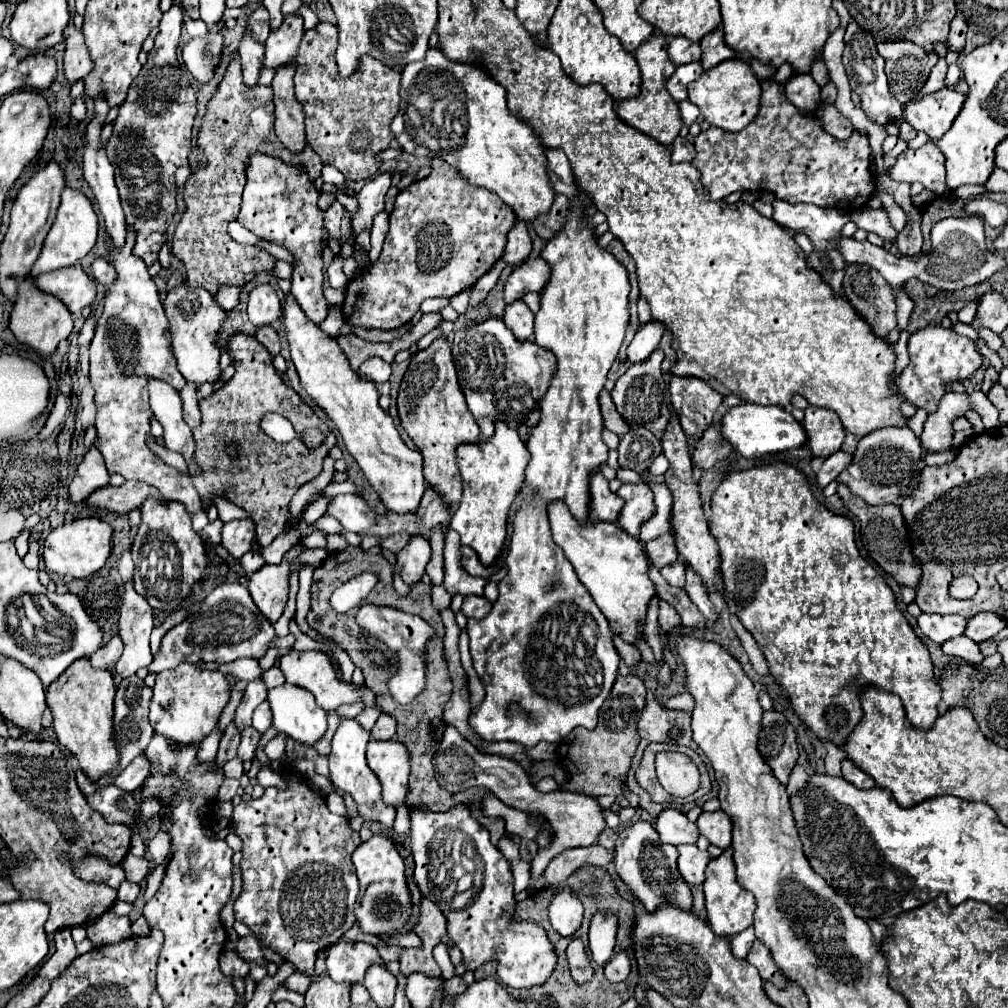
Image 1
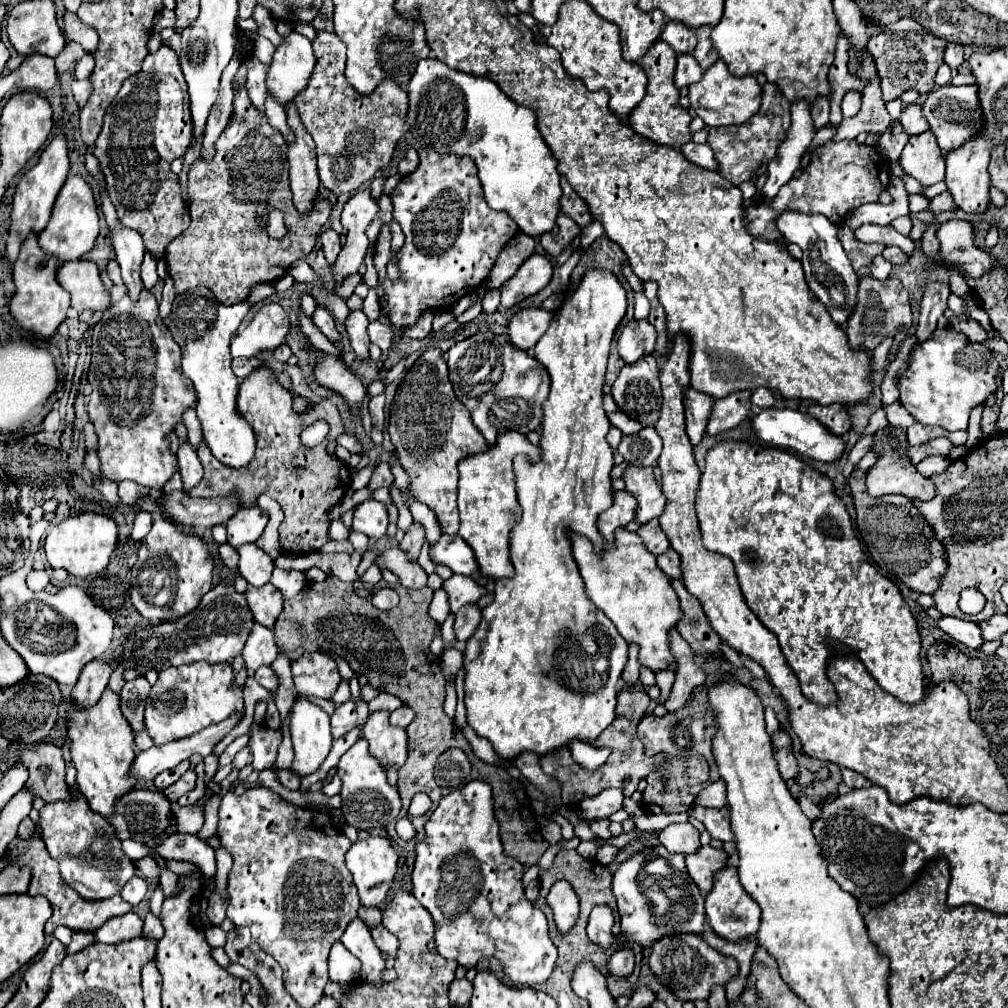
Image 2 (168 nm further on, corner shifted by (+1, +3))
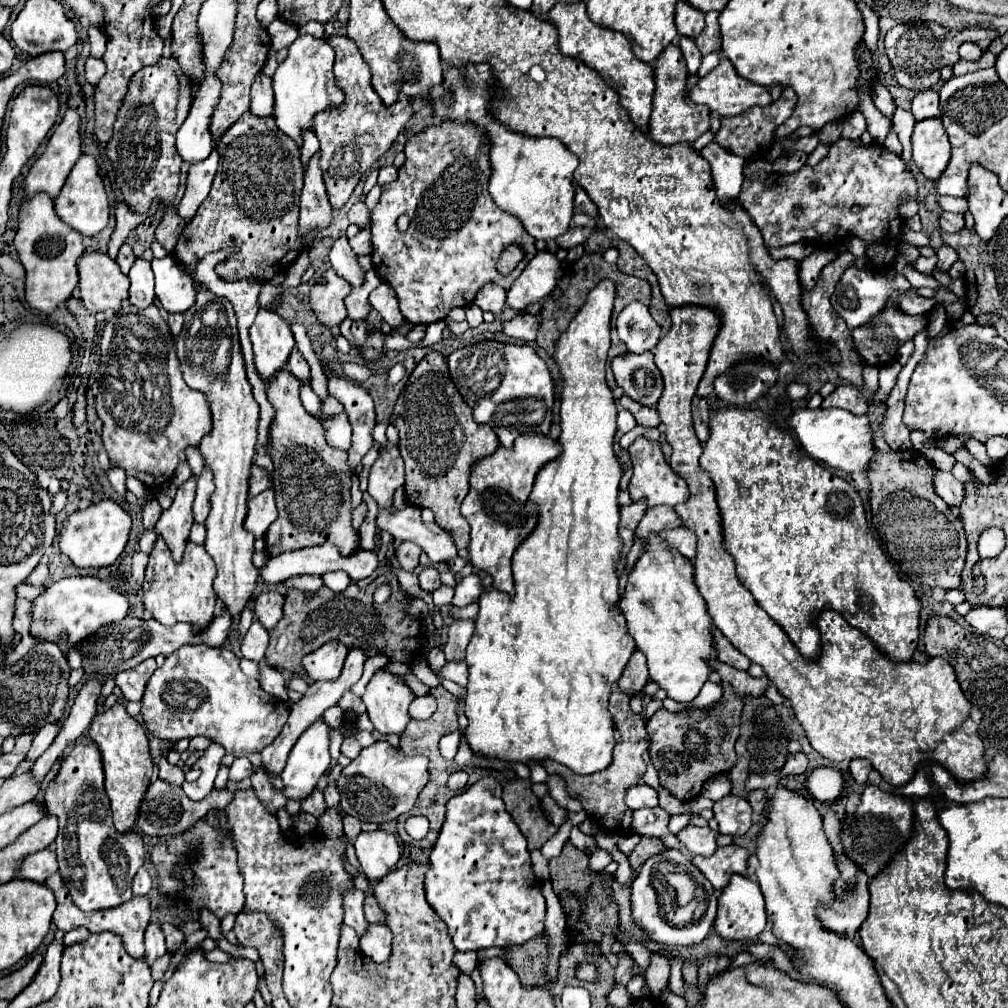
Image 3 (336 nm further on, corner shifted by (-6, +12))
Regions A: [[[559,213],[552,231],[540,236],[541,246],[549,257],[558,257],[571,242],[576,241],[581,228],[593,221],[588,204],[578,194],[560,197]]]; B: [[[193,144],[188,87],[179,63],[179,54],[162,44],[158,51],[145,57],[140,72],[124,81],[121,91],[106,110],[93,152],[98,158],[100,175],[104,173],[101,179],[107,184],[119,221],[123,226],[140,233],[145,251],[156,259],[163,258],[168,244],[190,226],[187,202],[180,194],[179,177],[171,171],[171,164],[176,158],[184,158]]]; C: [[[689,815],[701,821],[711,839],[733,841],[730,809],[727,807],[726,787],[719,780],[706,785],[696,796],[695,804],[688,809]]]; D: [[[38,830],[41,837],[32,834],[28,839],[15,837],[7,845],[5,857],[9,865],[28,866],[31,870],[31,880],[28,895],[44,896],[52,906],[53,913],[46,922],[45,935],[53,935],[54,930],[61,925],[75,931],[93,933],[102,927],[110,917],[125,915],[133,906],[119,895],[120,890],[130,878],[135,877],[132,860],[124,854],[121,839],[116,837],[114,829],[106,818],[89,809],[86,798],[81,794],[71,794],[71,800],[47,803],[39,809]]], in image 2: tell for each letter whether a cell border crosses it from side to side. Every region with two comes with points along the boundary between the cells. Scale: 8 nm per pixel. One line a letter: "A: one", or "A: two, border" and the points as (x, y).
A: two, border (561, 212), (563, 211), (567, 214), (580, 228)
B: one
C: two, border (695, 804), (715, 808), (726, 806)
D: two, border (41, 837), (47, 853), (56, 862), (60, 876), (81, 897), (93, 901), (118, 894)

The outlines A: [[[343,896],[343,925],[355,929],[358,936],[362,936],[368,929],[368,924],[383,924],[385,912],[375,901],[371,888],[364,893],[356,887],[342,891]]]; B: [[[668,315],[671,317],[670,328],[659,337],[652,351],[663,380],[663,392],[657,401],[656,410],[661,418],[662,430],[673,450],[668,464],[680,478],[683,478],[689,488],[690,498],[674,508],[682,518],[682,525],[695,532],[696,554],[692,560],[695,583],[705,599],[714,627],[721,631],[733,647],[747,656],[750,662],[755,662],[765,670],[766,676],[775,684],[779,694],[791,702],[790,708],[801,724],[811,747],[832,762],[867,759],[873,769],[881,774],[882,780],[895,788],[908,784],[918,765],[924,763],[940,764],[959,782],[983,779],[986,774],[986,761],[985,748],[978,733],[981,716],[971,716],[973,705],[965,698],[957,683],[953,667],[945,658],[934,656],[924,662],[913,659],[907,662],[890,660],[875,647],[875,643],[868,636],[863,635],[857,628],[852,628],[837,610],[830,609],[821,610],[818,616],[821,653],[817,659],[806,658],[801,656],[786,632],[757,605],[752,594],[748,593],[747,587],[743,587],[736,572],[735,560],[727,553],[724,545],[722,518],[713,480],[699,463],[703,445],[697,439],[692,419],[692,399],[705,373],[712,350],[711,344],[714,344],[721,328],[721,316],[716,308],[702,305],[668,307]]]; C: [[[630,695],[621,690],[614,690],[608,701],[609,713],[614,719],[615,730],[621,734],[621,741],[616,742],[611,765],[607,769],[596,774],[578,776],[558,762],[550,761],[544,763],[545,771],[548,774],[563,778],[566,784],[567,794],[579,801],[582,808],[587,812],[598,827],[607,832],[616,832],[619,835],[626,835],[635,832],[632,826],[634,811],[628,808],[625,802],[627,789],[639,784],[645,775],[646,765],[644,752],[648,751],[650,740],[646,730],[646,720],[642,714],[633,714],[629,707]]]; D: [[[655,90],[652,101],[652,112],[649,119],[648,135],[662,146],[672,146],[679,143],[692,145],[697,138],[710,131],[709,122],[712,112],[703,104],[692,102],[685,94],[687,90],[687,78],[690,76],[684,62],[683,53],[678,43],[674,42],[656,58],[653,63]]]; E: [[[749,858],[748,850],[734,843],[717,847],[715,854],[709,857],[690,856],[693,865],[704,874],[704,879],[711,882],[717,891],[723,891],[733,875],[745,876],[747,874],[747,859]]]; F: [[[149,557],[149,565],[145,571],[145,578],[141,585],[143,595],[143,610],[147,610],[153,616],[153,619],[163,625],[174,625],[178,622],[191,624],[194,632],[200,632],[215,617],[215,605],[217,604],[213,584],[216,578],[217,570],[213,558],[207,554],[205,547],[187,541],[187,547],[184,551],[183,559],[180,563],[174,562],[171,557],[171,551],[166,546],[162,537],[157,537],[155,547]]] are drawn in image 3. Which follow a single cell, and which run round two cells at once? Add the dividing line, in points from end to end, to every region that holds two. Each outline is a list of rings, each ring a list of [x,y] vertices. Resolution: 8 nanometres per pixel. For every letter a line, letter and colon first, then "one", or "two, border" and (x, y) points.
A: two, border (364, 893), (362, 909), (368, 923)
B: one
C: one
D: one
E: one
F: one

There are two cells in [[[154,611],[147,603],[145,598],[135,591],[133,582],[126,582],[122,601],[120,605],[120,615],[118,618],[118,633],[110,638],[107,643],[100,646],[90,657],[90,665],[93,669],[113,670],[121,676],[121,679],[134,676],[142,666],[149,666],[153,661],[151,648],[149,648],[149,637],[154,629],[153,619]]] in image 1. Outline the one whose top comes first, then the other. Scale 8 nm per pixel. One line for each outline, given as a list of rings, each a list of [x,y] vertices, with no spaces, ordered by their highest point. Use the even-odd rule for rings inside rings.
[[[126,582],[117,633],[123,641],[124,650],[113,667],[113,672],[121,676],[121,679],[134,676],[139,668],[148,667],[153,661],[149,637],[154,629],[154,617],[151,606],[135,591],[134,583]]]
[[[117,634],[110,638],[107,643],[100,646],[90,657],[90,665],[93,669],[113,670],[114,665],[118,662],[123,653],[124,645],[121,637]]]

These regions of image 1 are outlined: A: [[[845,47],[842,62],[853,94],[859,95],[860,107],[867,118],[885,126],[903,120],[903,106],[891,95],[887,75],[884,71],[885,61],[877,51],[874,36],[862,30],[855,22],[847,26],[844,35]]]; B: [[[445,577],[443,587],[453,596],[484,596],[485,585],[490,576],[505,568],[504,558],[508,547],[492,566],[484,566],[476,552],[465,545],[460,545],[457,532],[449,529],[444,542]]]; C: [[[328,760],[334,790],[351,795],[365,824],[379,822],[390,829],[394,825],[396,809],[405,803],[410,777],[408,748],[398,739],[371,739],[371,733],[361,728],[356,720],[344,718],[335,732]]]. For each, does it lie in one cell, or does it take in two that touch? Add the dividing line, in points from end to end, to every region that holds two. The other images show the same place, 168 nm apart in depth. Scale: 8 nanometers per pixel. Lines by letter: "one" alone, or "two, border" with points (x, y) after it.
A: one
B: two, border (459, 544), (460, 567), (467, 574), (487, 579)
C: two, border (370, 738), (366, 743), (365, 749), (366, 764), (380, 783), (381, 797), (395, 809)

